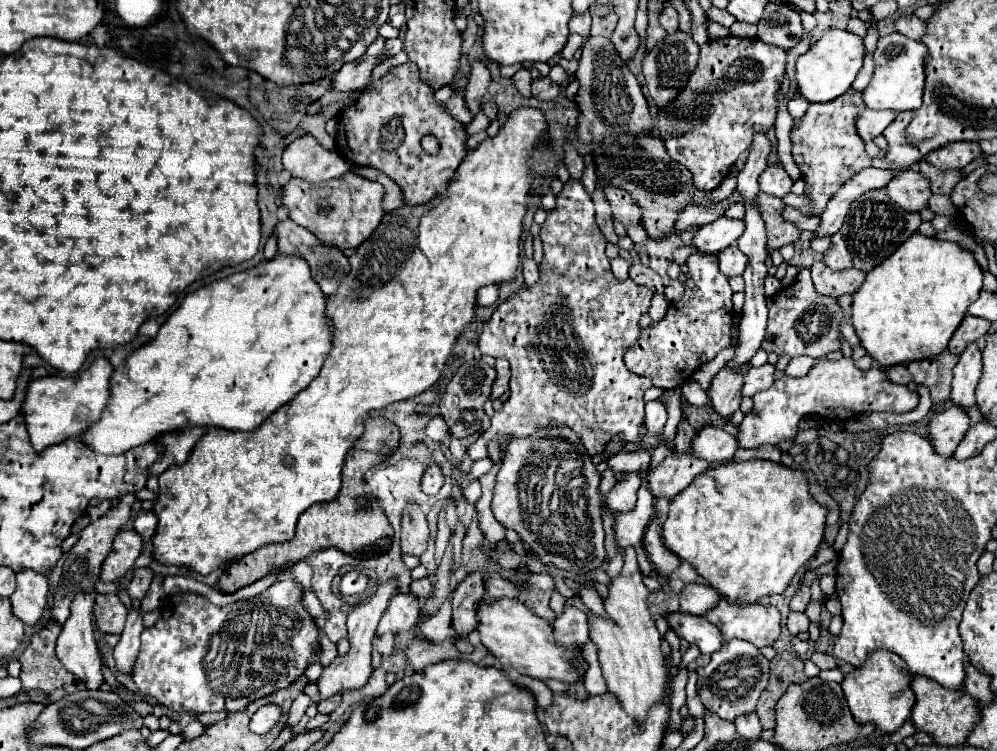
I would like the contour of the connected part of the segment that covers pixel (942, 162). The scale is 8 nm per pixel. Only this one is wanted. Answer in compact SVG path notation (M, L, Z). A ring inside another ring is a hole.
M951 142L929 154L931 162L939 162L939 168L963 168L981 154L979 142Z

